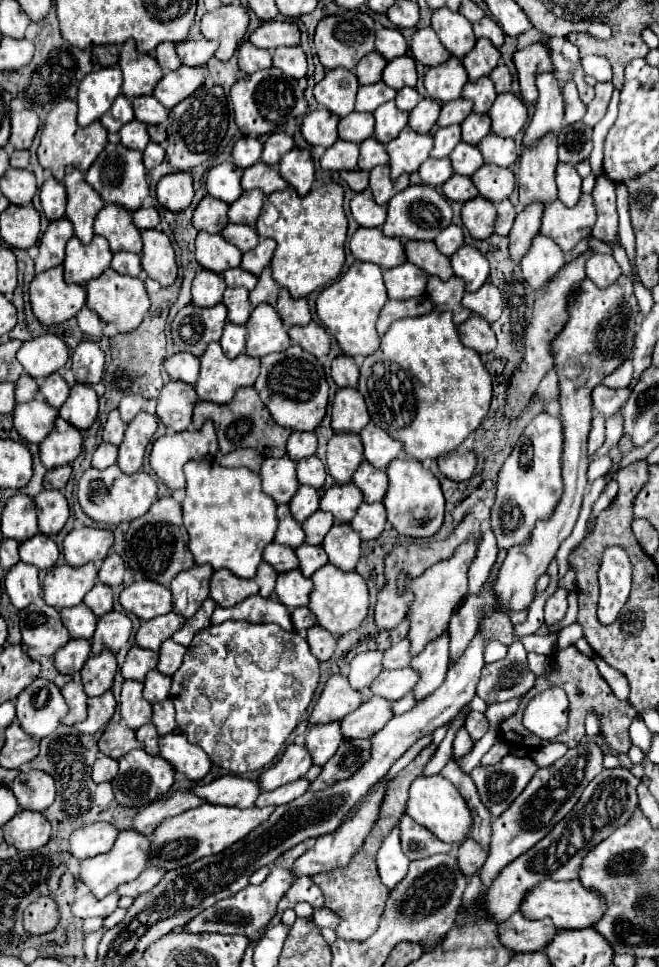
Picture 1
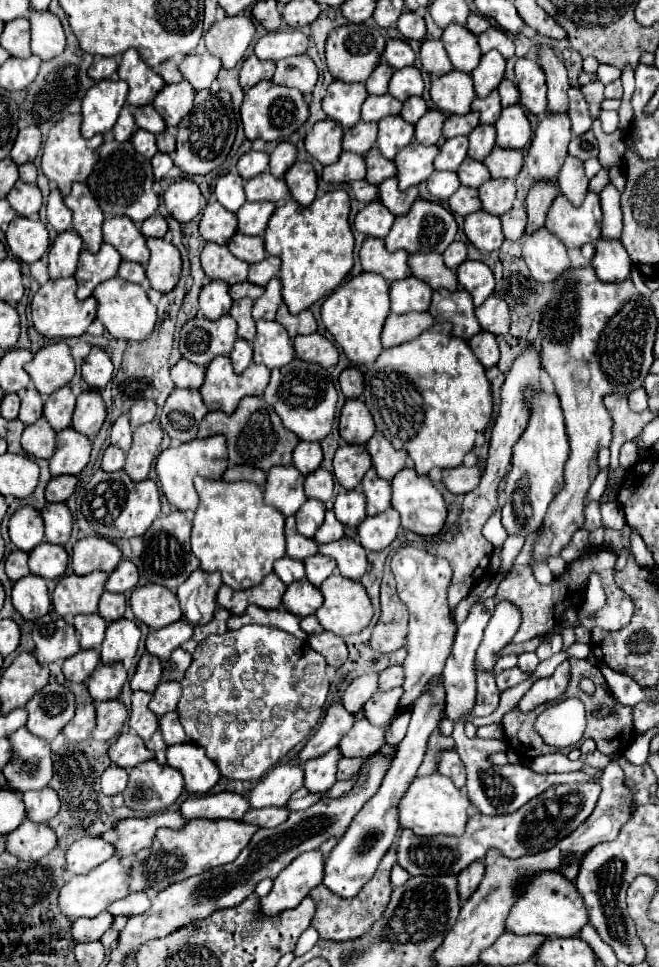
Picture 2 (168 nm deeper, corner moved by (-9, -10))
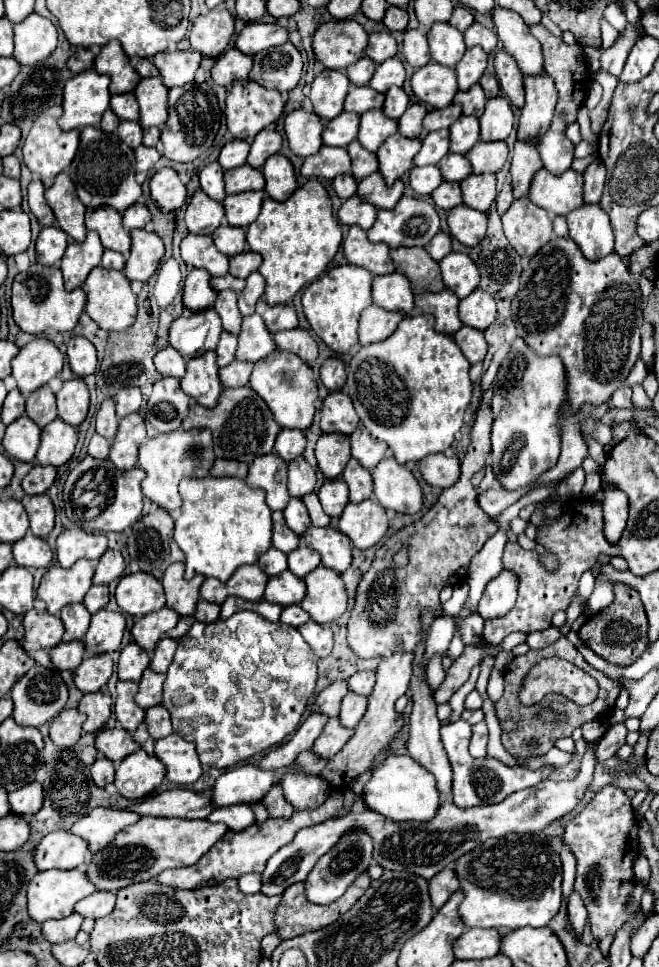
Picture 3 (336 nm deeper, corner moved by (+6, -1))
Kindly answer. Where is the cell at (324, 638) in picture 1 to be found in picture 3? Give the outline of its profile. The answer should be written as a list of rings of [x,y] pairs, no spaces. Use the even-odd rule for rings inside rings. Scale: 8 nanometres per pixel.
[[[308,620],[304,626],[298,628],[298,632],[310,644],[310,648],[314,650],[314,654],[318,658],[326,658],[332,652],[332,630],[330,630],[330,626]]]

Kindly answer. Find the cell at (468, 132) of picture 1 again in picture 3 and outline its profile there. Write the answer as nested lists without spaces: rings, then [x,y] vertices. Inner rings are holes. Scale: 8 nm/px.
[[[462,116],[450,126],[450,150],[458,154],[466,154],[480,140],[478,118]]]

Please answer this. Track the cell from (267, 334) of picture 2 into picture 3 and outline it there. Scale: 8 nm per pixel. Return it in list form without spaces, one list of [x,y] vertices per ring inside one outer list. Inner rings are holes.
[[[258,314],[246,316],[242,320],[242,332],[238,336],[238,350],[236,350],[236,358],[238,360],[248,360],[248,362],[258,362],[260,358],[256,356],[268,356],[270,352],[274,352],[276,344],[268,332],[268,328],[264,326],[264,320]]]

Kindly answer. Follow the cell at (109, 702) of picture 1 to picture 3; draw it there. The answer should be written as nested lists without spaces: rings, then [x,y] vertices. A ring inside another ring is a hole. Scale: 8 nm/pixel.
[[[92,692],[92,694],[84,694],[80,700],[78,710],[84,712],[88,716],[88,720],[84,722],[84,732],[98,732],[104,728],[104,724],[110,718],[110,694],[106,692]]]

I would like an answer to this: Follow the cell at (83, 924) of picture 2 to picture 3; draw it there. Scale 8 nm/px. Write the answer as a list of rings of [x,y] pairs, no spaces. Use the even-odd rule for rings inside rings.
[[[70,914],[68,918],[60,918],[60,920],[46,920],[42,924],[42,934],[46,936],[46,940],[50,944],[58,944],[58,942],[66,942],[70,938],[74,938],[80,932],[82,926],[82,918],[80,914]]]

